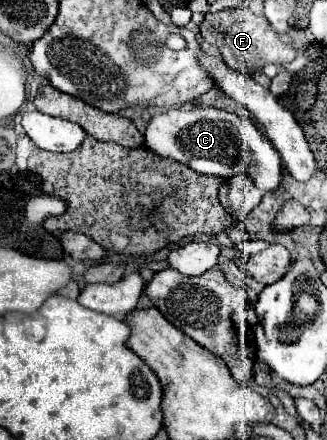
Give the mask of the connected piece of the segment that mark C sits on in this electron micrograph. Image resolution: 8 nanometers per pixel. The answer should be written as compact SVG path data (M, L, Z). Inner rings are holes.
M173 108L165 114L157 114L147 126L145 144L159 156L189 164L199 174L215 174L227 178L247 172L253 176L257 188L277 192L281 186L281 156L275 146L257 130L253 122L225 110Z

